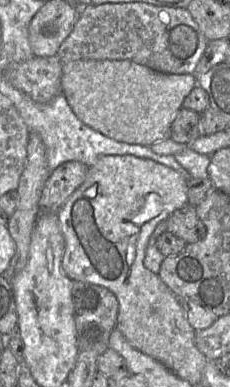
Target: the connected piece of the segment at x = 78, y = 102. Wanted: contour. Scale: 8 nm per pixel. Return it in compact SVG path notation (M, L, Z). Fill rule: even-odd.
M74 60L62 66L62 95L90 128L117 141L150 146L170 139L170 127L185 97L197 86L195 74L166 74L130 60Z

